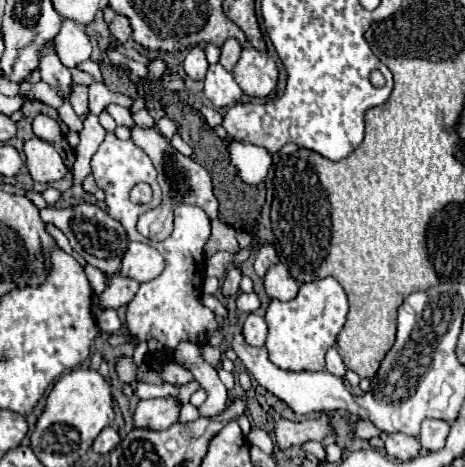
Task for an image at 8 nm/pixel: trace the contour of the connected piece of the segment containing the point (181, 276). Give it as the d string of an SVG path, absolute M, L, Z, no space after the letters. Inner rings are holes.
M180 204L173 212L174 226L172 236L162 242L154 242L152 246L160 250L166 258L164 272L150 280L142 282L134 298L126 306L126 328L142 342L142 340L158 340L168 348L176 348L182 340L194 342L198 334L208 332L210 344L220 346L220 324L216 316L202 306L202 274L204 274L204 244L211 233L211 221L202 208L192 204Z

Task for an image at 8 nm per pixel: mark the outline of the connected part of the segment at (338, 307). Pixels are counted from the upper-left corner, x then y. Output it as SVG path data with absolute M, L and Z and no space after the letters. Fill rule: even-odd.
M332 276L300 284L298 294L288 302L280 302L276 298L270 300L270 304L266 306L266 348L270 360L278 368L288 368L294 372L324 370L324 354L330 346L334 346L334 340L346 322L346 314L348 300L344 288Z

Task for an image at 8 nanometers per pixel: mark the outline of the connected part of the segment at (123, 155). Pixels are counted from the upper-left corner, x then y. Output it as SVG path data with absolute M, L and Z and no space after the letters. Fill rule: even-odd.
M106 132L104 142L98 146L98 150L96 150L96 154L92 156L92 162L90 162L90 164L92 164L92 176L94 176L96 184L98 184L98 188L102 188L104 194L106 194L104 202L106 202L108 214L124 226L124 230L126 230L126 234L128 234L128 240L140 240L140 242L142 242L144 236L136 230L136 222L138 222L138 218L140 218L146 210L156 208L156 206L160 204L160 200L162 200L160 188L158 188L158 182L156 182L156 170L154 170L154 164L150 162L150 158L148 158L148 154L146 154L142 148L138 148L132 140L126 140L126 142L124 142L124 140L118 140L118 138L114 136L114 132ZM138 182L148 182L148 184L152 186L154 196L152 196L152 202L146 204L146 206L132 204L130 198L128 198L130 188L136 186Z

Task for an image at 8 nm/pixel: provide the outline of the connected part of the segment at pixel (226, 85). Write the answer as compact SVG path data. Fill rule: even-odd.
M212 64L204 78L204 94L214 104L214 108L226 108L242 98L242 90L234 76L226 72L220 64Z

